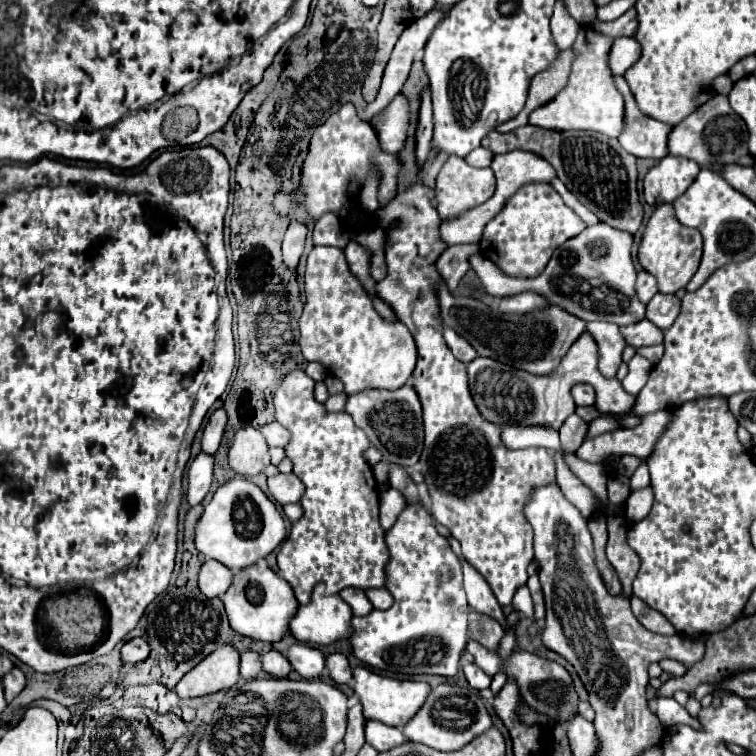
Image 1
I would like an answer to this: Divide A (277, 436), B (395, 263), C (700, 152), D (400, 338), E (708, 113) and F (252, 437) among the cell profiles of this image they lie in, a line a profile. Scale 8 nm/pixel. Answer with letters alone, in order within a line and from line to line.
A
B
C E
D
F

